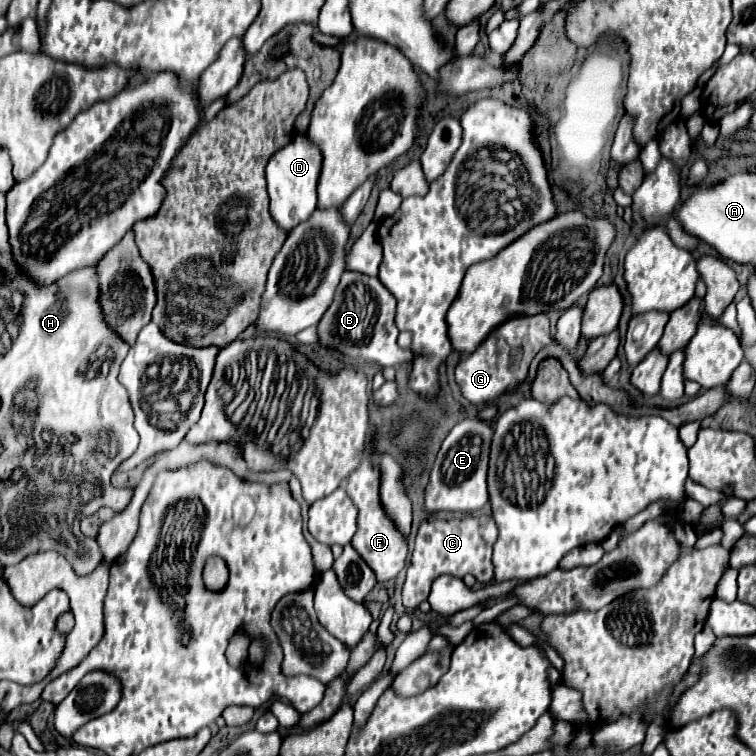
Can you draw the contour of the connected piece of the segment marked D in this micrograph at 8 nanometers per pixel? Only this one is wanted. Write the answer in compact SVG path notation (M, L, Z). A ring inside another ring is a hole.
M296 135L286 147L276 151L266 167L266 179L268 179L268 195L270 195L270 215L274 221L286 229L292 231L302 219L308 219L310 211L316 209L318 201L318 179L322 169L322 153L320 149L308 139L308 135Z

